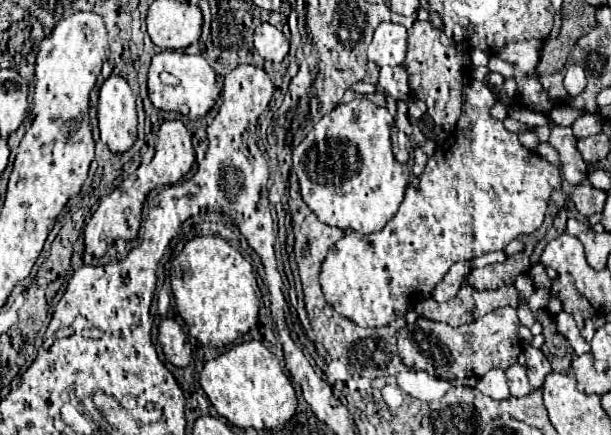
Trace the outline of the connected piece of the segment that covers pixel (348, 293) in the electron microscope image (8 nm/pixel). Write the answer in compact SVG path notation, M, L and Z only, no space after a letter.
M473 80L465 92L463 114L455 132L429 156L419 188L407 186L397 214L383 230L373 234L351 230L329 248L321 264L319 282L327 304L335 312L361 327L389 325L417 302L431 298L435 286L457 260L473 260L487 252L503 250L517 236L531 234L543 224L549 196L555 188L561 188L561 170L537 152L521 146L517 134L505 130L501 120L491 118L489 110L493 104L495 98L489 88Z

